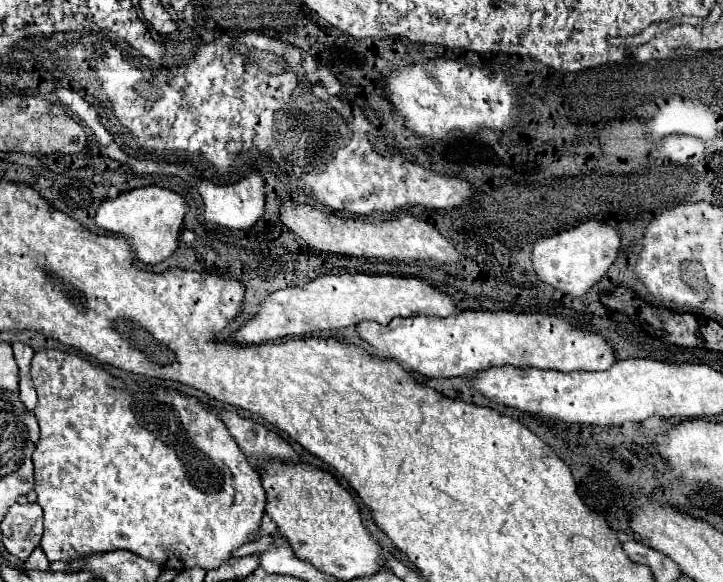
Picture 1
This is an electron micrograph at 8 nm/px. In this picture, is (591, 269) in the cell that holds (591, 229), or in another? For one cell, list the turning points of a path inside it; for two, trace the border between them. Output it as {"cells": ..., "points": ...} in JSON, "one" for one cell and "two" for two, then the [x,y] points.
{"cells":"one","points":[[597,266]]}

